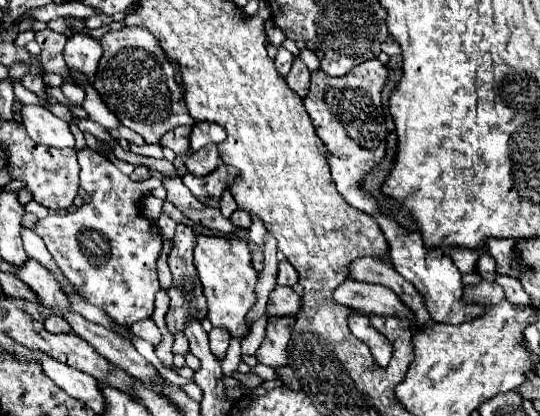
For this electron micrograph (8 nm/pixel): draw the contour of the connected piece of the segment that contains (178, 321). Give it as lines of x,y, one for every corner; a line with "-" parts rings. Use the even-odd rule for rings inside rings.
178,224
176,226
176,236
174,236
174,246
168,254
168,266
174,278
174,286
170,288
168,296
170,296
170,310
166,314
166,324
170,328
170,332
174,330
182,330
184,324
196,316
198,320
202,320
206,316
206,296
202,292
202,284
196,276
196,268
194,268
194,258
192,258
192,250
196,246
196,236
192,232
190,226
186,224

